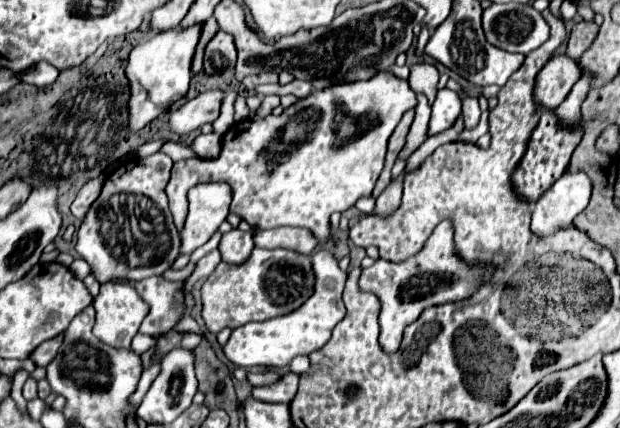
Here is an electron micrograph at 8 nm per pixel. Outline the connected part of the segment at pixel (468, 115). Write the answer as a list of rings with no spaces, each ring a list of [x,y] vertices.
[[[462,96],[462,112],[464,112],[464,126],[468,130],[476,128],[480,122],[480,106],[478,106],[478,98],[470,98],[470,96]]]

